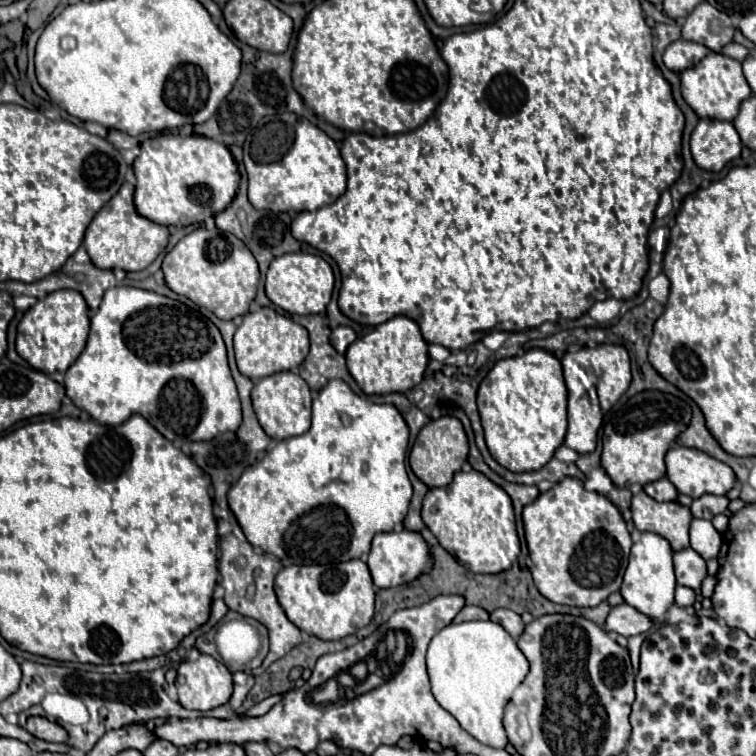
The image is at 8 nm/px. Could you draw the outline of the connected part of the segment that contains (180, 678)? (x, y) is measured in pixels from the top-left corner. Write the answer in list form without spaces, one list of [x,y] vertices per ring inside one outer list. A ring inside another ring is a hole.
[[[201,655],[197,661],[183,661],[179,665],[175,687],[179,691],[179,703],[185,709],[209,711],[229,701],[233,679],[223,663],[211,655]]]

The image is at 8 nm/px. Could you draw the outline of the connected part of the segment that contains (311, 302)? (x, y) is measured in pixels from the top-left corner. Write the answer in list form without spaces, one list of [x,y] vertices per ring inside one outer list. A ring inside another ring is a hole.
[[[287,253],[271,261],[267,271],[265,291],[267,291],[267,297],[283,311],[291,315],[295,313],[311,315],[311,313],[325,313],[325,307],[333,293],[333,285],[335,285],[333,269],[323,257],[311,255],[311,253]]]

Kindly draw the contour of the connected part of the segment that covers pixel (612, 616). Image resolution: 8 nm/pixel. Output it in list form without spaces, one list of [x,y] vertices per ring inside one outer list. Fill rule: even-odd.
[[[615,605],[607,617],[607,625],[605,629],[615,631],[623,637],[631,637],[631,635],[639,635],[645,633],[649,629],[657,627],[657,621],[653,621],[651,617],[645,617],[643,613],[637,613],[637,609],[633,609],[631,605]]]

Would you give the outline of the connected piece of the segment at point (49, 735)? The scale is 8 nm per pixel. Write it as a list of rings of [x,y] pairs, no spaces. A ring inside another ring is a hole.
[[[29,717],[27,719],[27,725],[25,729],[35,735],[37,739],[43,739],[43,741],[53,741],[53,743],[67,743],[69,735],[67,731],[57,725],[55,721],[49,721],[45,717]]]

